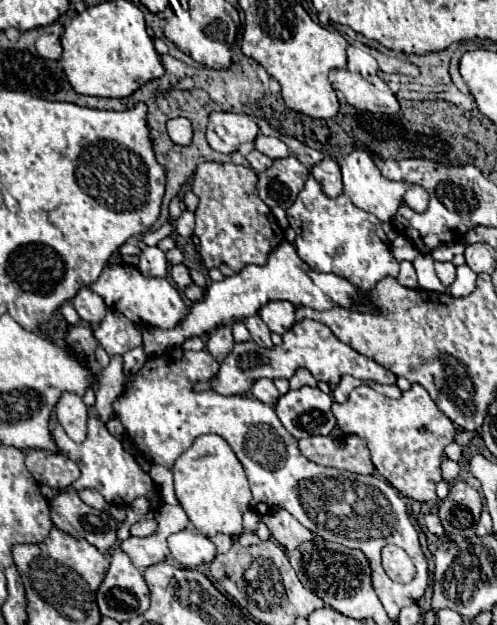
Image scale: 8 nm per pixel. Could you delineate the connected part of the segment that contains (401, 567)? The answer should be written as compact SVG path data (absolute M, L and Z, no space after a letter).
M396 545L384 547L382 565L384 565L384 571L388 573L388 577L398 583L410 583L414 579L414 573L416 573L414 563L406 555L406 551Z

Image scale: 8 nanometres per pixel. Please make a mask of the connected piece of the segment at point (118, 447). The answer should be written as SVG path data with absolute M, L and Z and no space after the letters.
M88 419L88 437L82 443L74 443L60 425L54 427L52 437L54 437L60 453L66 455L68 459L72 459L82 471L80 479L72 483L72 489L76 489L76 491L96 489L110 505L122 505L124 507L124 505L130 505L136 497L148 497L152 511L158 511L164 505L164 501L158 493L158 487L150 479L150 475L146 475L138 467L134 457L122 449L122 443L108 433L106 425L100 419Z

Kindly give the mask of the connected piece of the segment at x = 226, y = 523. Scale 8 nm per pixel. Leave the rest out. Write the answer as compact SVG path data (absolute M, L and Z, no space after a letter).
M202 435L176 459L172 473L176 499L198 533L212 539L216 533L238 537L244 531L242 515L248 511L252 495L242 463L236 459L234 451L228 447L228 443L224 443L224 439L218 435Z

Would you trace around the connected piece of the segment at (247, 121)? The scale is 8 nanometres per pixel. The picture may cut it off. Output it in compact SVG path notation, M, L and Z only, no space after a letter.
M212 113L206 125L206 139L214 151L232 153L242 143L252 143L258 135L258 125L244 113Z

